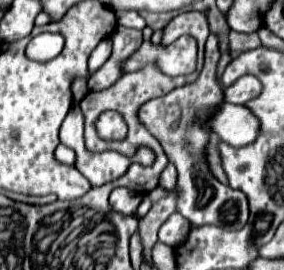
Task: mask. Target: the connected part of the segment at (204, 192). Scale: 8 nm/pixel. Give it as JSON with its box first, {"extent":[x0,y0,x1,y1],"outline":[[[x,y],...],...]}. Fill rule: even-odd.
{"extent":[139,33,247,229],"outline":[[[211,33],[205,45],[205,67],[199,79],[191,85],[173,89],[171,93],[151,99],[139,109],[141,123],[151,131],[155,139],[159,139],[161,147],[169,161],[177,167],[179,181],[173,189],[177,197],[177,213],[187,217],[195,227],[201,225],[217,225],[225,229],[239,229],[247,219],[247,203],[215,203],[215,195],[243,195],[241,191],[233,191],[229,185],[223,185],[215,179],[207,163],[207,143],[209,143],[209,121],[225,103],[223,85],[217,77],[217,63],[219,63],[219,37]]]}

